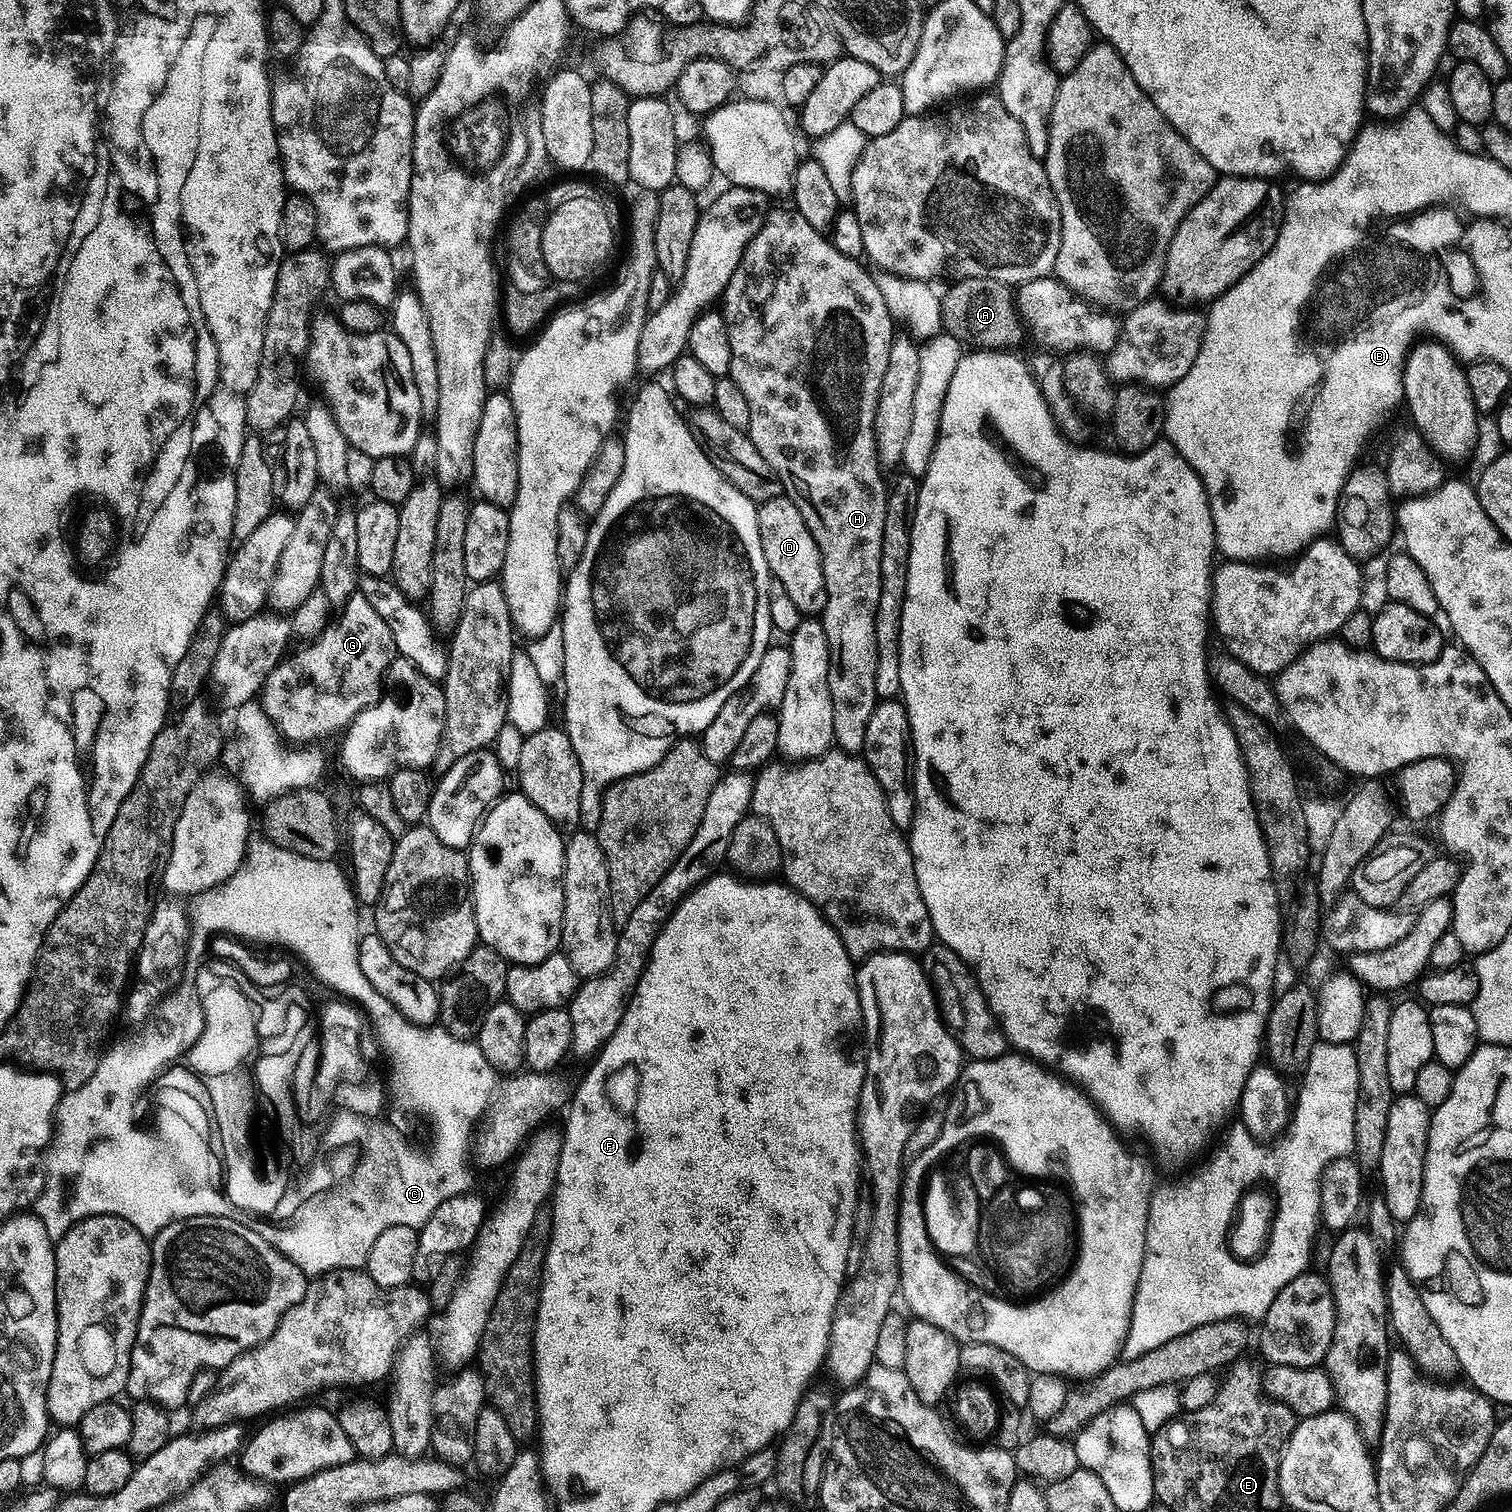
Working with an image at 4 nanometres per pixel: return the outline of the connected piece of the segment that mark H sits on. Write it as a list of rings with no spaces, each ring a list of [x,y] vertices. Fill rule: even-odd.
[[[794,210],[788,212],[769,211],[768,219],[754,234],[754,238],[746,246],[742,258],[738,262],[738,270],[730,274],[730,282],[722,297],[722,315],[728,333],[730,334],[730,370],[728,376],[742,390],[746,402],[750,406],[750,426],[746,429],[749,438],[758,446],[758,454],[766,458],[766,466],[774,470],[780,479],[783,495],[789,496],[798,506],[802,514],[802,522],[806,522],[806,530],[814,534],[814,542],[818,542],[818,554],[822,554],[822,566],[826,578],[826,606],[822,613],[822,623],[826,630],[826,642],[830,654],[830,706],[834,706],[835,747],[842,752],[853,754],[863,753],[866,742],[866,726],[870,722],[870,714],[874,714],[878,697],[874,690],[874,674],[878,670],[878,642],[876,641],[876,615],[878,614],[878,598],[882,582],[882,542],[886,526],[886,502],[888,501],[889,485],[884,485],[885,469],[880,467],[880,458],[874,440],[874,414],[878,410],[878,390],[882,390],[882,377],[886,374],[886,361],[890,359],[890,346],[894,335],[894,318],[886,306],[886,298],[882,298],[882,290],[877,277],[867,272],[860,260],[846,258],[839,250],[834,250],[831,239],[821,229],[810,226],[802,214]]]

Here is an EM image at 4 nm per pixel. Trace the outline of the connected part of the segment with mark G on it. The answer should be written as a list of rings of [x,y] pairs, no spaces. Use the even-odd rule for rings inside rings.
[[[352,596],[345,601],[339,612],[335,618],[329,619],[319,636],[305,643],[308,644],[305,648],[285,655],[284,659],[274,666],[274,670],[270,670],[258,697],[269,723],[285,741],[293,740],[296,743],[293,745],[312,746],[320,742],[316,740],[324,740],[335,732],[343,733],[355,716],[380,701],[380,687],[384,680],[386,681],[388,667],[398,655],[394,646],[394,634],[390,634],[390,626],[386,626],[386,621],[376,613],[374,606],[370,606],[364,596]],[[320,688],[324,692],[336,688],[340,700],[320,700]]]

